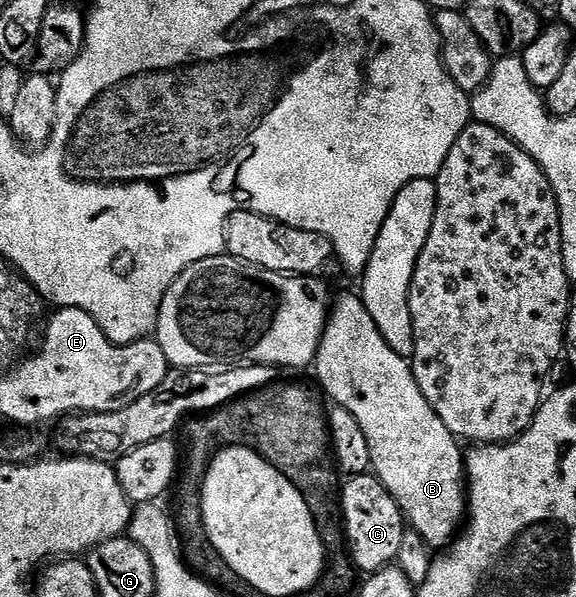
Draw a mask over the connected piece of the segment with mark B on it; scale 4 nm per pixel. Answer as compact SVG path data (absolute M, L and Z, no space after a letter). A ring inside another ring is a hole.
M361 295L342 296L339 300L337 297L333 301L326 317L326 328L322 331L318 352L314 355L312 368L313 371L318 371L318 380L322 383L323 390L334 399L333 403L337 407L348 410L348 414L352 414L352 418L356 418L356 422L360 422L360 430L364 430L364 438L368 438L368 454L370 455L370 466L373 475L378 477L379 482L388 490L388 494L392 494L392 498L398 503L398 509L402 511L405 523L413 531L418 532L423 542L431 549L445 549L457 537L468 515L468 481L466 478L464 448L458 437L450 433L448 426L444 426L444 422L440 422L440 414L436 414L436 410L432 410L432 406L428 406L428 398L424 398L424 394L420 394L420 386L416 386L411 361L405 356L396 354L396 350L392 350L392 346L388 346L388 342L384 342L380 330L376 330L376 322L372 322L372 314L368 314L368 310L364 306Z

